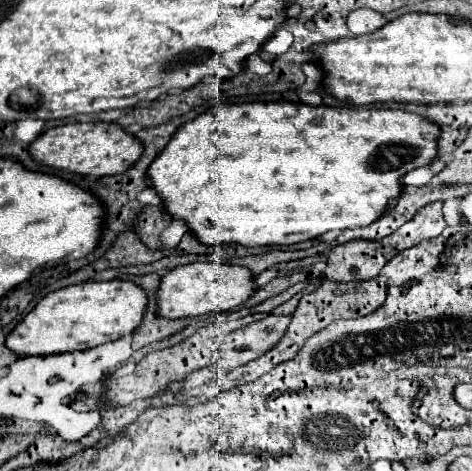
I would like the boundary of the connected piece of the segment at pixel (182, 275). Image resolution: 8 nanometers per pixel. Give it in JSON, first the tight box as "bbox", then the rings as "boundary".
{"bbox":[157,263,255,317],"boundary":[[[189,263],[171,269],[161,277],[157,287],[157,311],[161,317],[197,317],[211,311],[229,311],[241,305],[255,293],[253,275],[245,267],[221,265],[221,263]]]}

